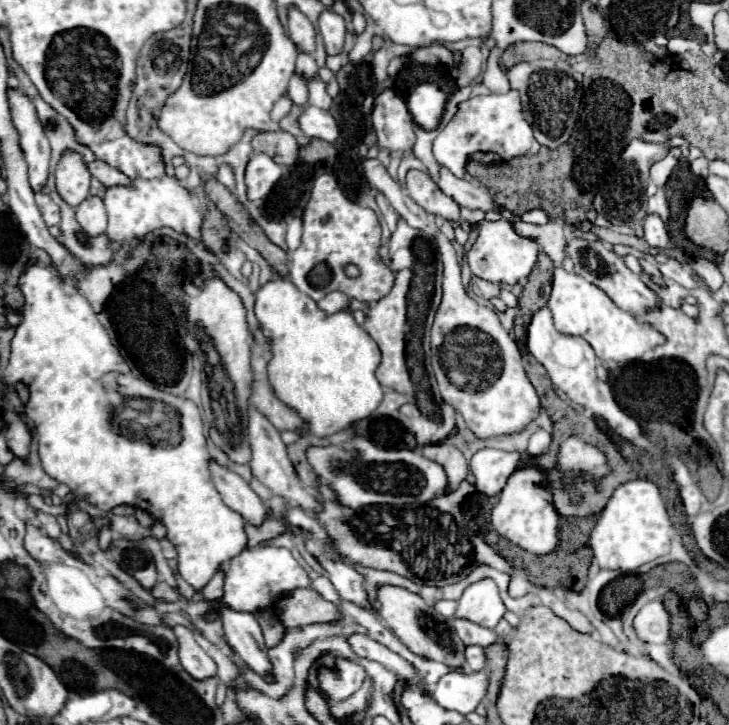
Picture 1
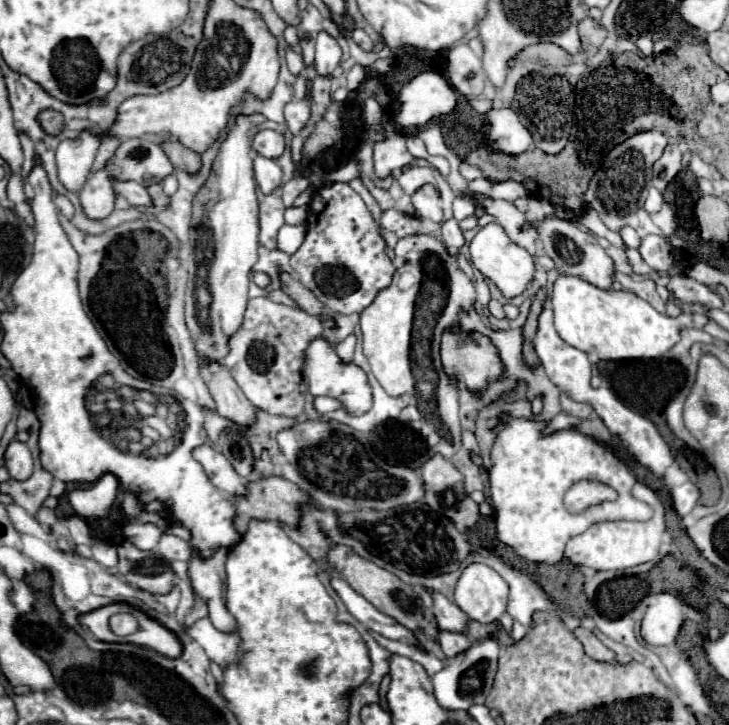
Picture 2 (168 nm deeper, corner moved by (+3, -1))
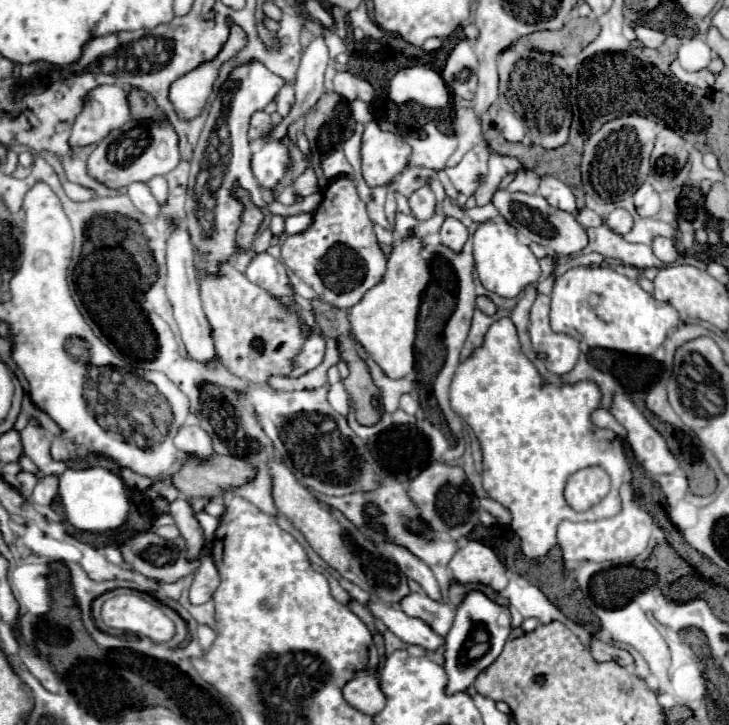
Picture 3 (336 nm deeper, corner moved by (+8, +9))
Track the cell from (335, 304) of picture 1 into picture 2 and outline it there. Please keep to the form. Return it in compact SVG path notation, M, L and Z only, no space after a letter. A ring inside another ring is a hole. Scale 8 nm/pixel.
M267 297L249 299L243 325L227 341L229 353L223 357L223 365L255 407L267 413L297 419L303 415L303 395L307 391L301 375L303 355L309 343L317 339L321 331L321 321L307 315L299 307L279 305Z

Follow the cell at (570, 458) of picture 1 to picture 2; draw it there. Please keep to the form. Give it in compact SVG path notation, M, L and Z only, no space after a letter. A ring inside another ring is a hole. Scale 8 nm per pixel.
M505 415L503 421L497 425L497 439L491 449L493 467L489 471L489 479L491 479L491 497L495 503L497 535L505 545L513 547L517 551L517 555L521 555L527 561L559 563L563 559L565 543L571 537L587 531L591 525L601 523L601 521L645 521L645 519L649 519L649 515L653 515L653 511L649 511L649 507L645 503L631 497L631 487L635 485L637 479L627 469L627 465L615 457L615 453L609 447L605 447L603 443L597 443L589 435L573 431L573 429L559 429L559 431L543 433L547 425L549 425L549 421L511 417L511 415ZM581 479L595 479L595 481L607 483L613 489L617 489L617 493L619 493L617 501L609 503L609 519L583 519L583 515L581 517L571 515L563 507L563 495L567 493L567 489L573 483L577 483Z

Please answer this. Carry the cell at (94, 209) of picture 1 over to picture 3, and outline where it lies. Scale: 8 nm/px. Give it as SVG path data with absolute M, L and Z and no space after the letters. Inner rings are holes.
M132 119L120 129L110 131L106 139L102 139L96 149L90 153L86 161L88 175L100 181L110 189L128 187L134 181L150 181L156 175L170 173L180 163L178 153L178 137L168 121L154 123L154 121L136 121Z

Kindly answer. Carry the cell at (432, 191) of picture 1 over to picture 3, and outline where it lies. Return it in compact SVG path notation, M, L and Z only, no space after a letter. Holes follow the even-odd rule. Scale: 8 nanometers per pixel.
M428 185L414 191L408 197L408 203L410 203L412 215L418 217L418 219L430 219L436 213L436 199L434 199L434 193Z

